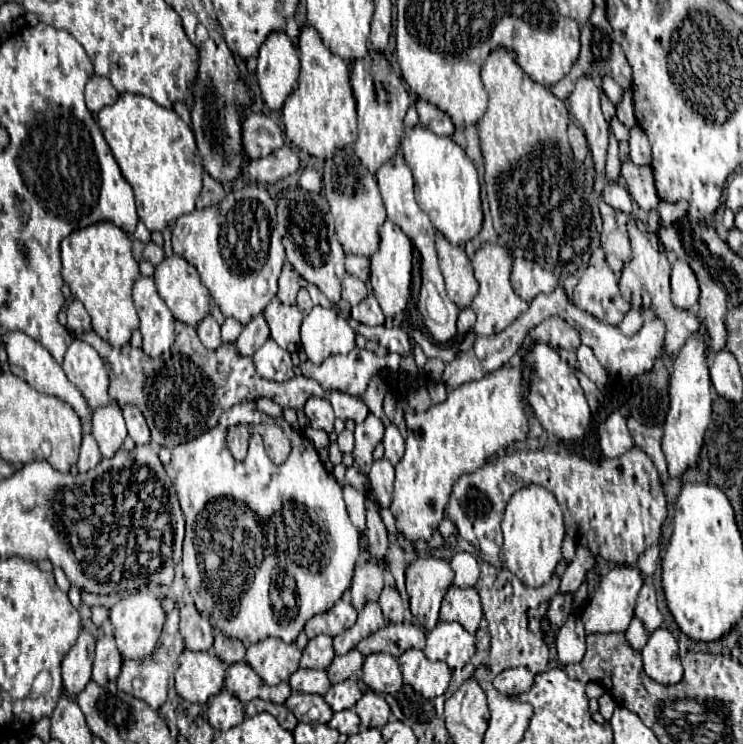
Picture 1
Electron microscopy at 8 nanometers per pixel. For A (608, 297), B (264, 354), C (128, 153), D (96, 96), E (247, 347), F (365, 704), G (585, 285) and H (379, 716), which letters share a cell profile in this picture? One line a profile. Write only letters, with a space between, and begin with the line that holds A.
A G
B
C
D
E
F H

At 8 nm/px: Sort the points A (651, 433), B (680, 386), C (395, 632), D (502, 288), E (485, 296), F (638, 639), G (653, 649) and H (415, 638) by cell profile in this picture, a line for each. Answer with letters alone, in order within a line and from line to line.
A
B
C H
D E
F
G

